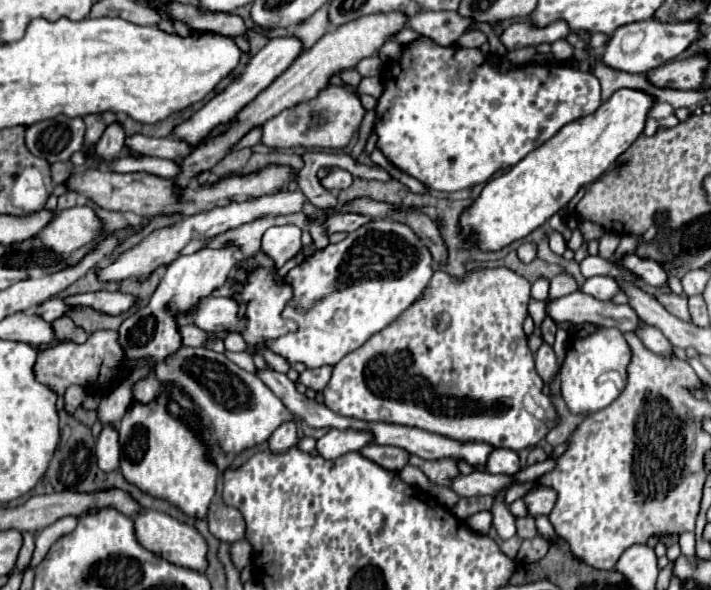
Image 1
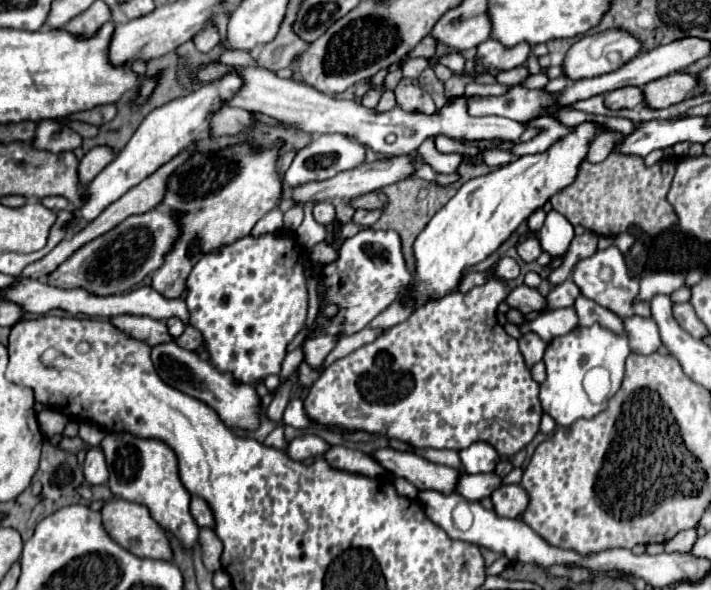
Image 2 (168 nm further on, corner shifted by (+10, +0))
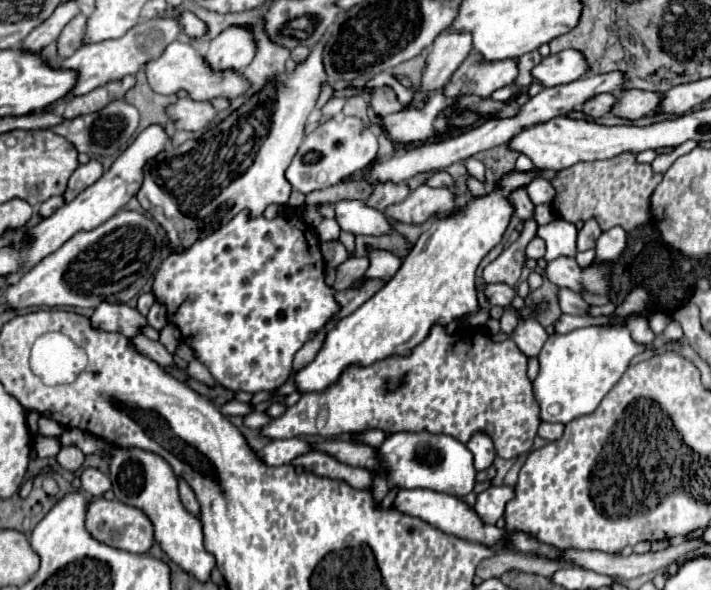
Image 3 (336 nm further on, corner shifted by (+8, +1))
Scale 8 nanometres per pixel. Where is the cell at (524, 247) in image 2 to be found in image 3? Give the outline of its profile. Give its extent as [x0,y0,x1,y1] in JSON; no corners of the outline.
[526,236,544,260]

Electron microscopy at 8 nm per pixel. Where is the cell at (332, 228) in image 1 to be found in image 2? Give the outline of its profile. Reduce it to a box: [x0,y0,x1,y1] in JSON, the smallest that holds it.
[354,209,382,227]

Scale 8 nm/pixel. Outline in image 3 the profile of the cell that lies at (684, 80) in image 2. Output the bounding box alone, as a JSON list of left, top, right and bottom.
[612,90,662,120]

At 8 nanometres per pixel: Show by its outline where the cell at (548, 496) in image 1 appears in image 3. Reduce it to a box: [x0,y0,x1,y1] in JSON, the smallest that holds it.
[474,486,514,524]

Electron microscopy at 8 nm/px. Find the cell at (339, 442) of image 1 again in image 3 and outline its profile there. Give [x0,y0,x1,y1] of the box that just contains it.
[258,438,310,466]

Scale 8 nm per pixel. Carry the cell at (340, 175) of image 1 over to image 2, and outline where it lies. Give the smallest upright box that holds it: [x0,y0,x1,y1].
[284,133,366,187]

